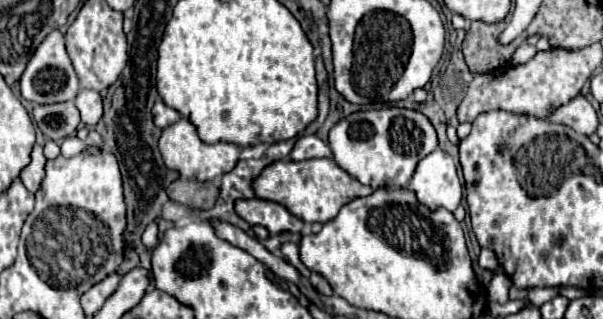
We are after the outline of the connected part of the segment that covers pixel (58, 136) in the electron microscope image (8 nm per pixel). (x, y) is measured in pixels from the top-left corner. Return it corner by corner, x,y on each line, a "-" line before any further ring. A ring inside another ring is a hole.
56,102
56,104
36,104
34,120
42,134
54,142
74,136
76,126
80,124
80,114
74,102

